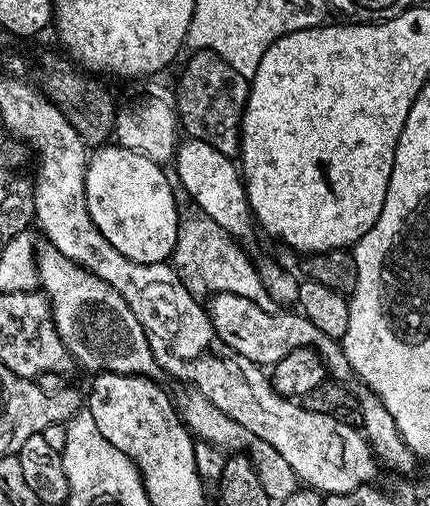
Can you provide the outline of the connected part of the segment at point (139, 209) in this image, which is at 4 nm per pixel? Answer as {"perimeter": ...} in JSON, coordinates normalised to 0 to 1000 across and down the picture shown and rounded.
{"perimeter":[[[277,289],[226,291],[212,302],[205,334],[200,336],[200,352],[195,366],[200,368],[200,407],[209,419],[209,431],[219,439],[219,447],[247,470],[247,478],[256,478],[256,486],[265,486],[265,494],[274,494],[274,502],[293,502],[298,514],[312,518],[330,518],[333,522],[379,522],[398,508],[400,500],[409,496],[409,472],[414,470],[414,455],[419,453],[419,437],[423,433],[423,419],[409,413],[409,387],[400,381],[402,358],[391,358],[391,348],[374,326],[360,324],[347,312],[330,312],[330,306],[305,300]]]}

